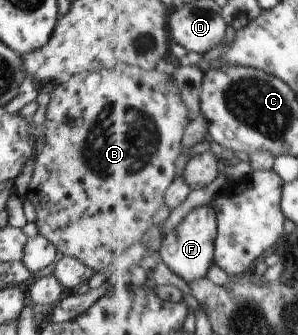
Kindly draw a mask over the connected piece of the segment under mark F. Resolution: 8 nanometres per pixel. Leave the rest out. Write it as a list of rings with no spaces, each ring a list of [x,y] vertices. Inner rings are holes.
[[[201,205],[193,209],[183,220],[182,223],[166,234],[165,242],[161,254],[157,257],[164,260],[173,272],[176,272],[189,284],[195,280],[209,278],[211,268],[217,265],[215,262],[216,248],[219,236],[219,219],[217,210],[211,206]]]

